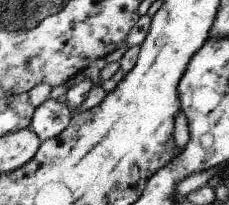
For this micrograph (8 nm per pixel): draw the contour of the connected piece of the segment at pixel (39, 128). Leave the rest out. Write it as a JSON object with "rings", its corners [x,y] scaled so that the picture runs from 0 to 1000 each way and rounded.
{"rings":[[[218,478],[157,527],[127,620],[188,693],[253,668],[297,620],[314,561],[288,502]]]}

